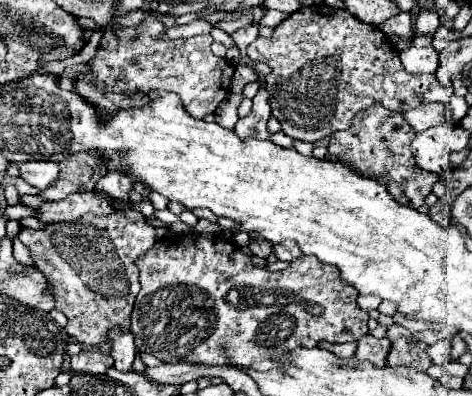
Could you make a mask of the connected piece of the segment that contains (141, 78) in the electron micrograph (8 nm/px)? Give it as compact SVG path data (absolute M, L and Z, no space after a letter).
M147 17L137 27L121 27L111 29L117 37L117 47L111 51L103 43L99 43L95 57L89 61L89 73L75 77L73 91L79 93L89 105L97 109L97 113L107 121L113 111L119 109L111 99L105 99L105 93L119 93L129 97L129 101L121 103L125 107L143 107L151 95L175 93L179 95L185 111L191 117L203 119L215 113L217 105L227 97L235 67L229 65L225 57L217 57L211 51L213 37L211 35L195 35L191 39L163 39L165 27L155 19Z

